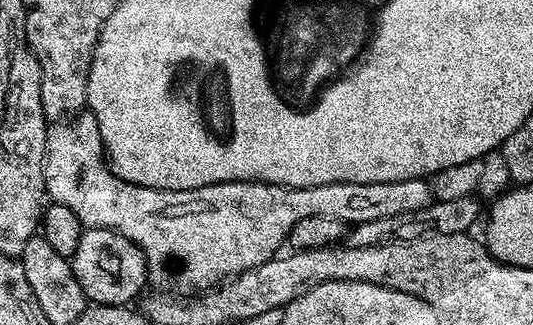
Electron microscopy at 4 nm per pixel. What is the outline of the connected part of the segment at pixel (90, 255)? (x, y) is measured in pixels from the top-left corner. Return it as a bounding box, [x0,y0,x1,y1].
[70,227,149,307]

